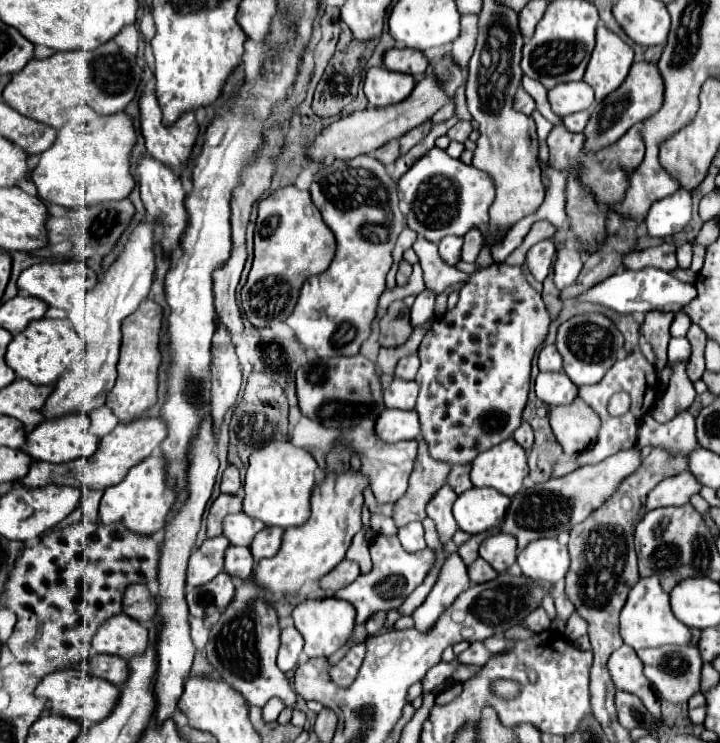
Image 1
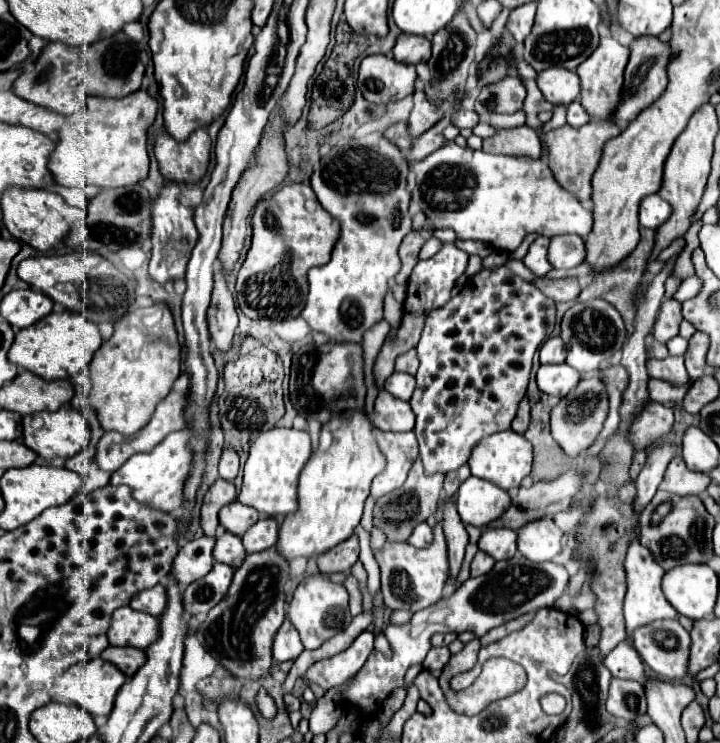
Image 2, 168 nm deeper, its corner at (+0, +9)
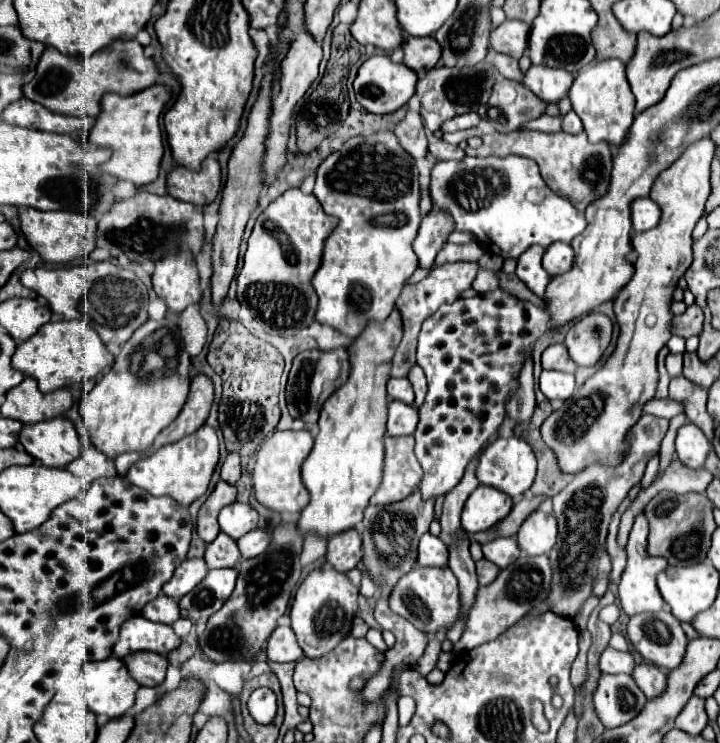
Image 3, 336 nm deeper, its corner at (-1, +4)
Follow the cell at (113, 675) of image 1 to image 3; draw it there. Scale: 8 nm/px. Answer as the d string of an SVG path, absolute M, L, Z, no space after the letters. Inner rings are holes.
M132 653L128 657L124 657L124 663L130 671L130 675L146 687L158 687L164 683L166 677L166 667L168 667L168 659L164 655L158 653Z

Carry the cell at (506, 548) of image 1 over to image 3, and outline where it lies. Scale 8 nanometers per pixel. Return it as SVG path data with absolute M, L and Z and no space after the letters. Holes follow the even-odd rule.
M514 537L494 539L486 545L482 545L482 551L484 551L484 557L490 559L492 563L496 563L500 569L508 567L510 563L514 563L520 557L520 549L518 549L518 543Z

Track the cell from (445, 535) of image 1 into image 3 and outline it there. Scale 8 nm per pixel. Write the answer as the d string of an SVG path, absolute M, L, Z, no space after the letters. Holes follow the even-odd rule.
M414 567L404 579L398 581L390 595L390 607L394 613L408 619L416 629L426 635L434 635L442 627L448 627L456 621L460 609L458 581L450 569L432 569L432 567Z

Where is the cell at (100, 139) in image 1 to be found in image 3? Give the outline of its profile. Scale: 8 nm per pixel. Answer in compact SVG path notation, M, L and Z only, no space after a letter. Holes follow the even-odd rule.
M154 83L146 91L136 91L132 95L106 93L102 97L102 111L96 117L88 135L92 143L102 147L112 147L112 157L102 167L106 173L122 181L132 181L138 187L148 185L158 177L160 159L164 153L158 119L168 99L170 99L170 89L160 83Z

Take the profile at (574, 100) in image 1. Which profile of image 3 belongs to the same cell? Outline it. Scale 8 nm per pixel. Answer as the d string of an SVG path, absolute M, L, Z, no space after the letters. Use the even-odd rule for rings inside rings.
M532 65L524 73L524 87L534 91L534 95L546 103L556 103L562 97L568 95L568 89L572 87L572 75L568 71L550 69L550 67L536 67Z

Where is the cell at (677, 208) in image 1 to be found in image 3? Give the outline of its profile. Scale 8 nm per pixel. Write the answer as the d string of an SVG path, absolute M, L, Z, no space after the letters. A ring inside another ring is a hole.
M640 197L632 201L630 211L632 211L634 231L648 231L656 227L660 221L660 207L650 197Z

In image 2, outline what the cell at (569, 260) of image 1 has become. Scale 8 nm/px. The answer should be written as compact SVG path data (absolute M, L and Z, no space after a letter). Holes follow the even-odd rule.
M561 234L553 236L549 244L549 262L553 268L575 268L579 266L587 256L587 248L583 238L575 234Z

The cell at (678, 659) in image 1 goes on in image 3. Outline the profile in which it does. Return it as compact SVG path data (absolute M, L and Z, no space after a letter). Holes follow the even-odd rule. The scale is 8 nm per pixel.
M656 611L656 613L640 613L640 615L632 615L628 621L628 639L630 643L640 651L642 659L646 663L658 665L664 671L676 669L682 663L688 639L680 627L680 621L668 611Z

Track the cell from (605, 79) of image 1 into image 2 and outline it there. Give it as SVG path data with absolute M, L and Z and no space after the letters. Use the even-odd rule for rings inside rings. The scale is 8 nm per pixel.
M603 36L597 50L577 68L577 74L581 78L581 104L589 112L591 118L611 118L611 112L615 110L619 102L619 92L623 86L623 70L629 60L629 48L621 46L613 36Z

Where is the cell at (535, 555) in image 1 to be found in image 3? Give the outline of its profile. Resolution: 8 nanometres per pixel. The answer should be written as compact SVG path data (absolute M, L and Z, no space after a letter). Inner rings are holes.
M536 509L528 519L520 525L516 541L522 551L528 555L544 555L548 553L556 543L556 517L544 513L542 509Z

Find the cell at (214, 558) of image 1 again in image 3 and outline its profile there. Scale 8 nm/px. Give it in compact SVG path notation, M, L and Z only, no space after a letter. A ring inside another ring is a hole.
M186 559L172 575L172 579L162 587L162 593L172 597L176 602L190 593L208 573L204 559Z

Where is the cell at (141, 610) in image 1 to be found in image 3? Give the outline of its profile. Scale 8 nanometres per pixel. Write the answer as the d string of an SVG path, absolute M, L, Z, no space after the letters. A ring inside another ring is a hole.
M158 595L154 601L150 601L142 609L142 615L150 621L158 621L158 623L166 623L166 625L172 625L176 619L180 619L178 603L166 595Z

